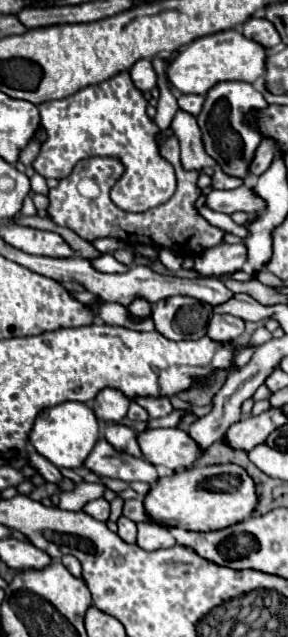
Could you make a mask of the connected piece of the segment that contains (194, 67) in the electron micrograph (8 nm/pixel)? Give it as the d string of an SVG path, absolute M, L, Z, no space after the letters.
M221 31L207 37L199 37L197 41L181 47L177 57L167 65L169 83L183 95L205 95L213 85L221 81L245 81L255 83L261 77L261 69L265 69L265 49L255 41L249 41L239 31Z

